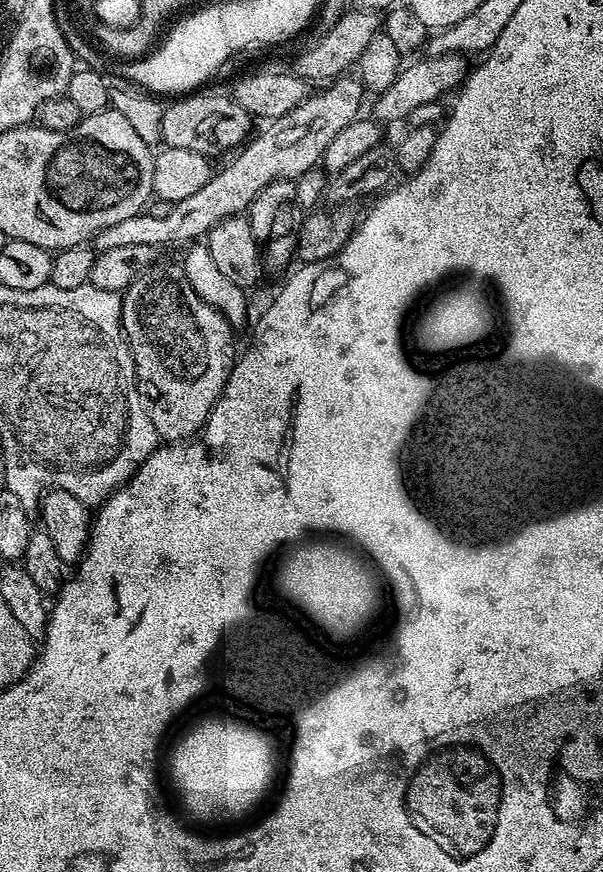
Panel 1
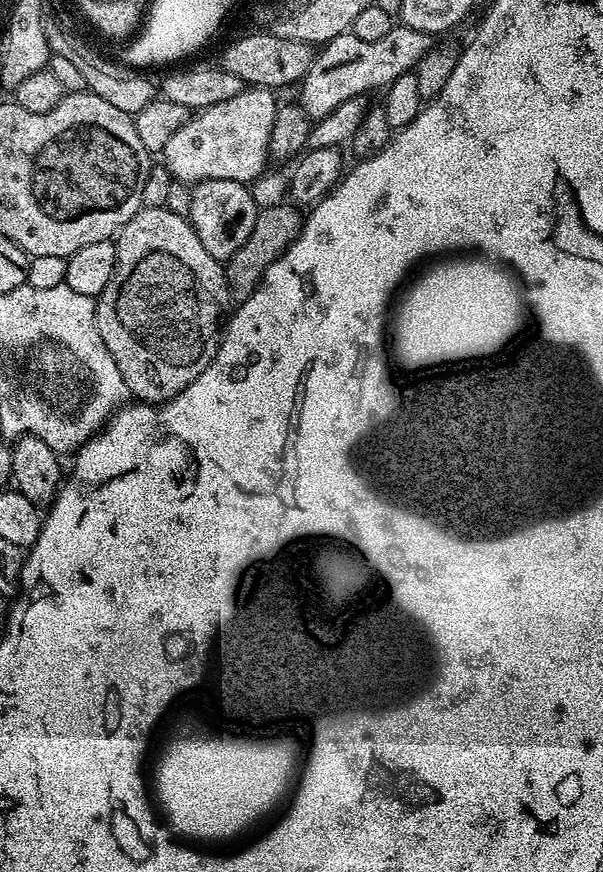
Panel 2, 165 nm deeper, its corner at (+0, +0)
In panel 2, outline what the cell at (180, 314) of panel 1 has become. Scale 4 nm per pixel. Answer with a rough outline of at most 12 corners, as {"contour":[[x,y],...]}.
{"contour":[[141,207],[115,237],[98,334],[145,404],[210,366],[224,264]]}

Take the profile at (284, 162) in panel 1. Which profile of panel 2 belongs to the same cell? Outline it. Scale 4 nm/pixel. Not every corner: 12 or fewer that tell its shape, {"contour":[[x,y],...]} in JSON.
{"contour":[[402,22],[378,42],[351,30],[315,53],[299,85],[313,121],[387,89],[434,47]]}

